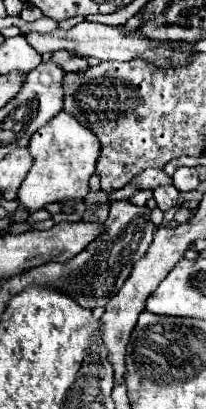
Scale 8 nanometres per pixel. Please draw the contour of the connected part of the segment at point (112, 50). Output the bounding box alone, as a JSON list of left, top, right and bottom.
[26,22,190,68]

